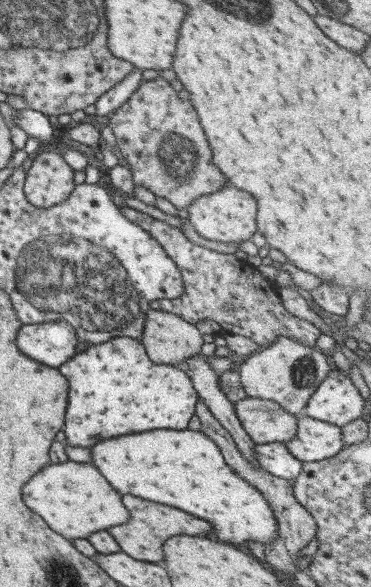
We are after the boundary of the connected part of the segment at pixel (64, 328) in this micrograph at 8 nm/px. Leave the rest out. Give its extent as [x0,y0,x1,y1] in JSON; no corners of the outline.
[16,321,77,368]

